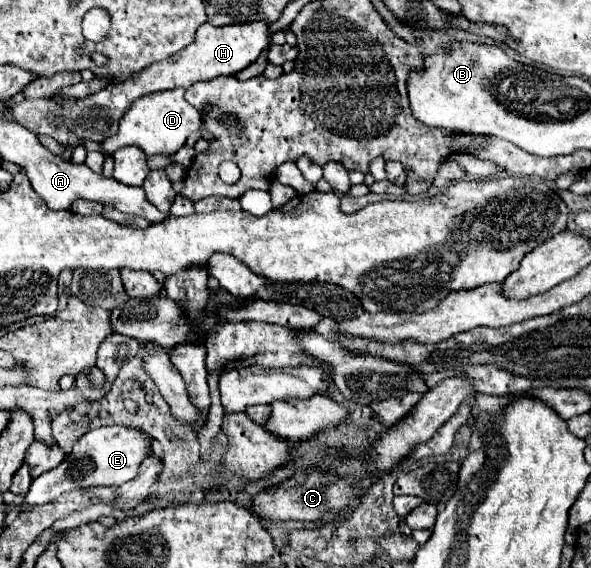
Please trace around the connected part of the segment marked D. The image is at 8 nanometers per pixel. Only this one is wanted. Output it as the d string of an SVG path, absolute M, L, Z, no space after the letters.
M172 89L166 93L150 93L140 101L134 101L128 113L120 121L118 135L102 142L102 149L112 155L116 149L126 145L140 147L146 155L172 155L176 153L188 139L190 133L200 129L198 111L184 99L184 89Z

